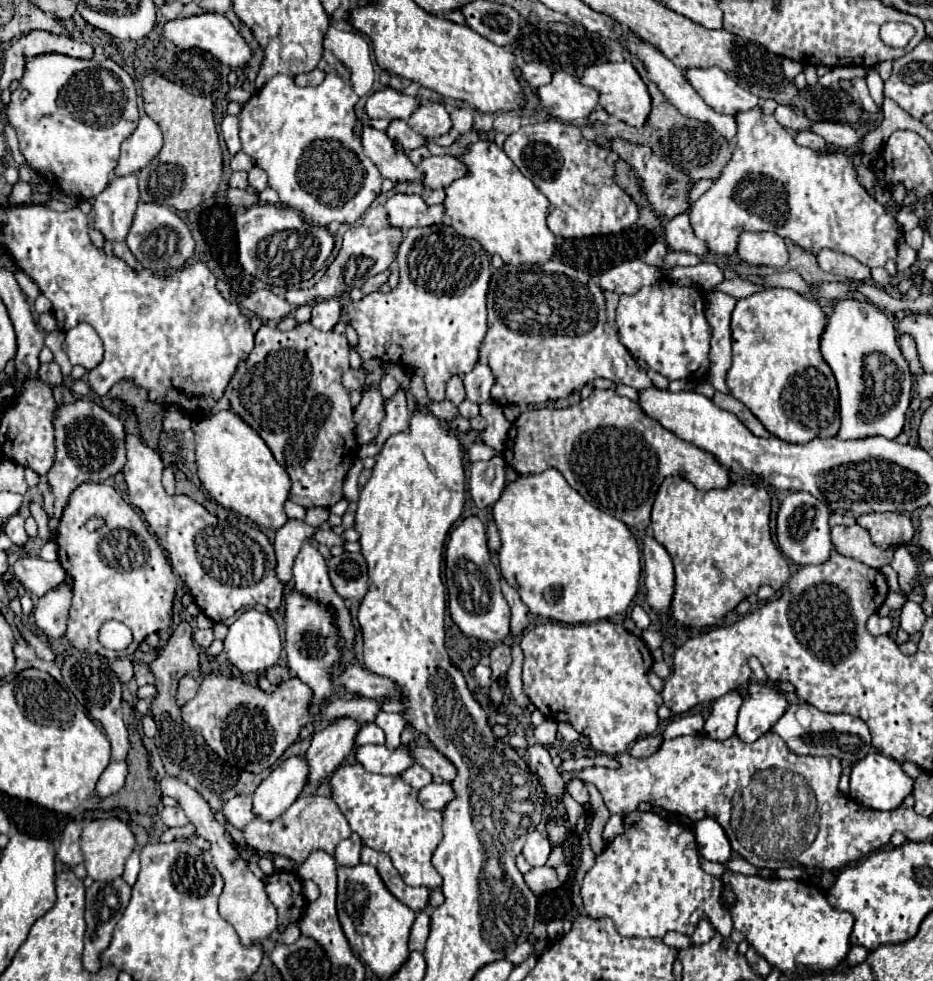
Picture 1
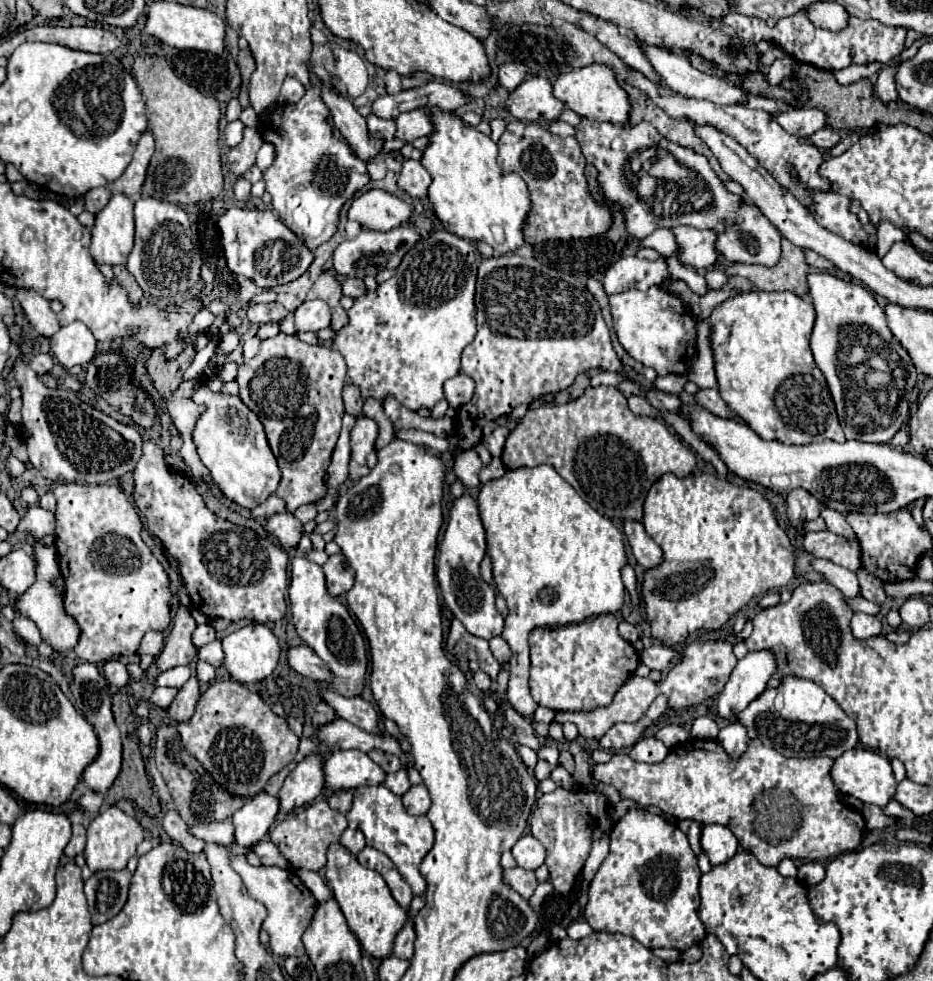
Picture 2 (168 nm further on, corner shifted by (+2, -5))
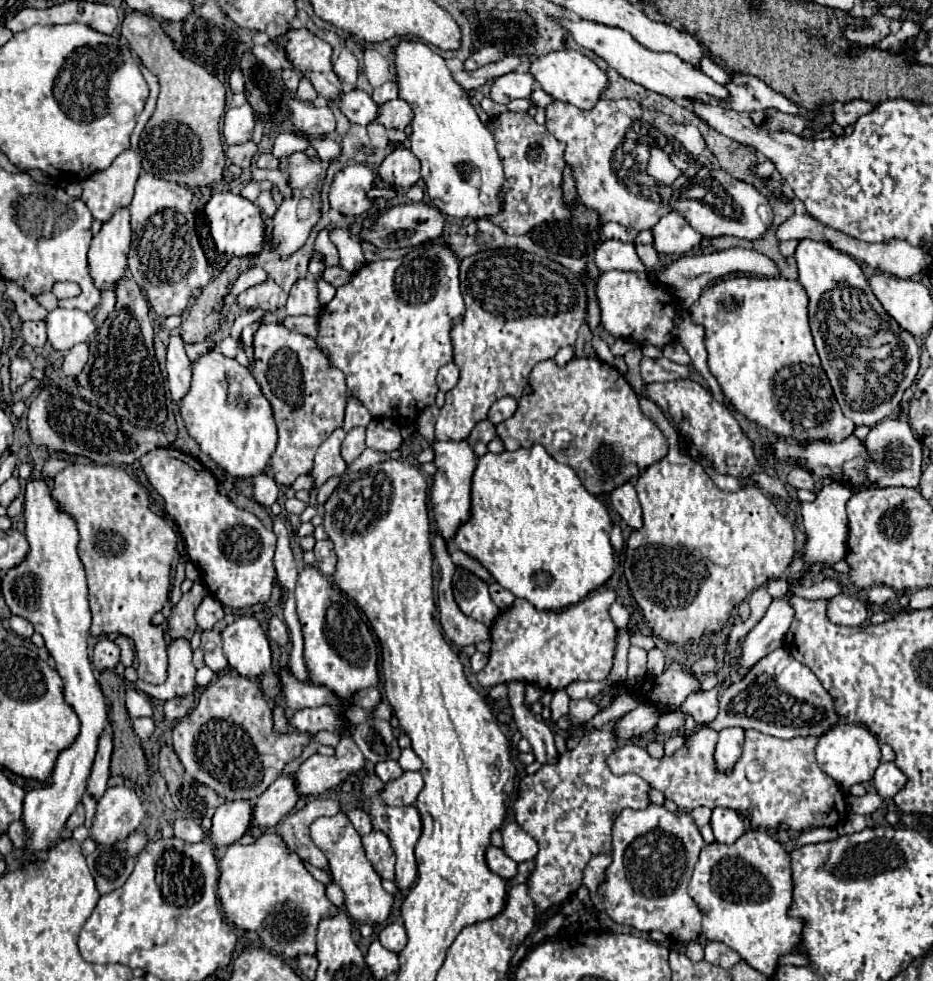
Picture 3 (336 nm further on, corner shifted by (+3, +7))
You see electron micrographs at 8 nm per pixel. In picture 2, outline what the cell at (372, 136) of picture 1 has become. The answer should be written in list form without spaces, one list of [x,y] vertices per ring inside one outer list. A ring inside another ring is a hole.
[[[324,91],[322,99],[330,107],[334,127],[342,133],[342,137],[348,141],[348,145],[354,149],[354,153],[362,161],[370,161],[376,155],[380,155],[384,141],[378,137],[372,137],[366,129],[366,119],[354,109],[350,101],[336,95],[334,91]]]

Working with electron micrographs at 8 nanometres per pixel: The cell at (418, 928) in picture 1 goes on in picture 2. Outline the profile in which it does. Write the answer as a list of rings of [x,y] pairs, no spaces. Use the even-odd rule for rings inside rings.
[[[408,921],[408,923],[404,925],[404,929],[398,933],[396,941],[394,941],[394,957],[412,959],[412,957],[414,957],[414,941],[416,941],[414,923]]]

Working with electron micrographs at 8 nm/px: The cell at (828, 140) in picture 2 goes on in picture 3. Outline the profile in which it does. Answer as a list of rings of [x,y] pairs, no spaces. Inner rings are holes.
[[[849,101],[849,103],[843,103],[835,113],[835,123],[839,123],[841,127],[847,127],[847,125],[853,125],[859,117],[871,113],[875,109],[873,103],[867,103],[867,101]]]

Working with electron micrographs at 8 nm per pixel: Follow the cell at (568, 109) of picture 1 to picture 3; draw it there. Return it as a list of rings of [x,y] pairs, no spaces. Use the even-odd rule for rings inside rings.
[[[507,73],[501,75],[493,81],[491,91],[489,91],[489,99],[493,99],[495,103],[509,103],[513,99],[521,99],[521,97],[529,97],[531,91],[535,87],[535,79],[529,73]]]

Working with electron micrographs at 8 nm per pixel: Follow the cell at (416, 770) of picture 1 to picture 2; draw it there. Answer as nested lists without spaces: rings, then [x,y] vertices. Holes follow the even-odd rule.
[[[400,769],[400,771],[392,773],[392,775],[388,775],[386,781],[384,781],[384,785],[386,785],[392,793],[396,793],[396,795],[404,795],[404,793],[412,787],[406,769]]]

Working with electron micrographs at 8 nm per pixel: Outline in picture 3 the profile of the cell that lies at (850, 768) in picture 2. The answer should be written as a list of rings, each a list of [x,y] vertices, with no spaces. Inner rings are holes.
[[[835,723],[827,733],[823,733],[817,741],[815,757],[819,767],[839,783],[843,793],[849,793],[851,785],[869,781],[873,777],[873,771],[877,769],[877,763],[881,763],[881,751],[875,735],[865,727],[851,723]]]

